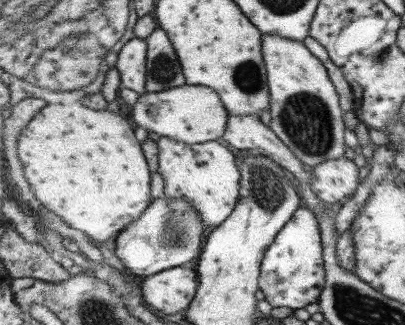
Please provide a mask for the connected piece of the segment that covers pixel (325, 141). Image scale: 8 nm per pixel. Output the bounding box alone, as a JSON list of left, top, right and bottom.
[264,34,346,166]

